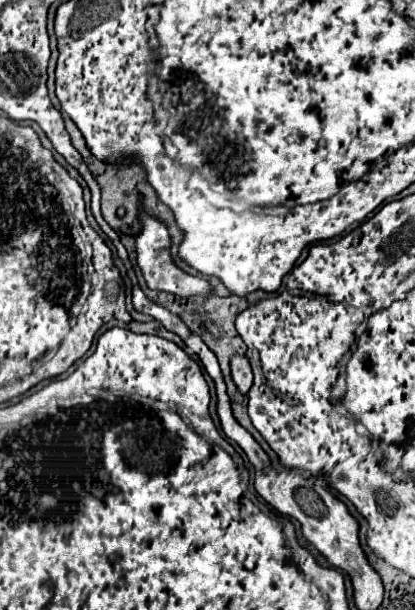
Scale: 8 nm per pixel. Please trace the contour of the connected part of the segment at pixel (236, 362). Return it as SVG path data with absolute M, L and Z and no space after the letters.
M232 356L230 360L230 374L232 374L232 380L236 384L236 388L242 392L242 394L248 394L250 386L252 386L252 366L248 362L246 356Z

